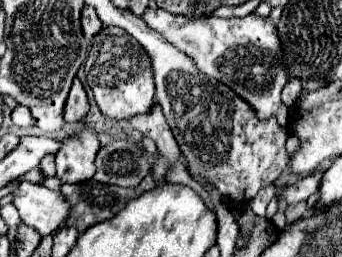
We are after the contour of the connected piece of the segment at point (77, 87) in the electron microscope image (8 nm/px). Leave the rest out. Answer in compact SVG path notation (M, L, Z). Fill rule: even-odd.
M76 79L72 83L70 95L68 95L68 101L64 107L64 119L66 119L66 123L80 123L88 111L90 111L90 105L88 105L86 91L84 91L80 79Z

